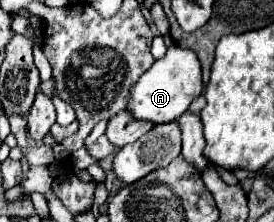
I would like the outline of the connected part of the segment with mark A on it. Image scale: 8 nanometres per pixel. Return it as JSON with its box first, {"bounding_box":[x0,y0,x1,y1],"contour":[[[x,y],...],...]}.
{"bounding_box":[127,45,203,123],"contour":[[[177,45],[167,49],[167,55],[151,65],[147,73],[131,87],[131,97],[127,103],[127,113],[137,121],[151,121],[151,123],[171,123],[175,117],[183,115],[191,101],[203,93],[201,83],[201,65],[197,55],[191,49],[179,49]]]}

